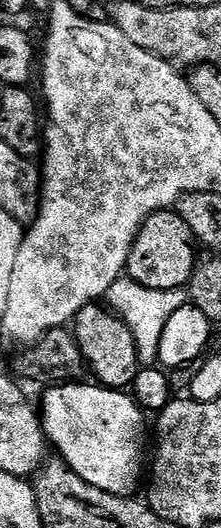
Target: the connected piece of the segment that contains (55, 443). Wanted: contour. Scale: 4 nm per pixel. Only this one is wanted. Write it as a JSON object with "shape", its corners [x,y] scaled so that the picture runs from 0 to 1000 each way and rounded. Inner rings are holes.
{"shape":[[[253,727],[199,746],[199,784],[190,777],[190,816],[204,831],[276,860],[285,881],[348,898],[398,920],[457,928],[466,936],[579,939],[615,919],[638,919],[633,858],[652,852],[652,792],[638,777],[575,744],[498,739],[448,727]]]}

